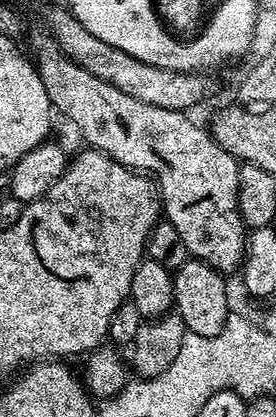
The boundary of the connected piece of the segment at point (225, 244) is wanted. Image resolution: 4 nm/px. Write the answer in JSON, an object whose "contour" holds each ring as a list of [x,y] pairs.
{"contour":[[[40,28],[32,32],[31,55],[42,78],[42,86],[46,86],[46,94],[53,109],[59,115],[61,112],[60,116],[65,121],[78,126],[87,147],[105,152],[120,165],[154,177],[165,219],[181,235],[182,242],[193,259],[206,261],[225,274],[231,274],[235,269],[237,271],[243,265],[248,233],[237,210],[239,160],[222,150],[211,131],[207,127],[199,128],[188,117],[191,115],[187,111],[162,110],[162,106],[150,106],[146,102],[138,102],[138,98],[130,98],[130,94],[122,94],[118,86],[110,86],[110,82],[104,82],[102,78],[90,74],[90,70],[78,66],[78,62],[74,62],[61,50],[52,33]]]}

